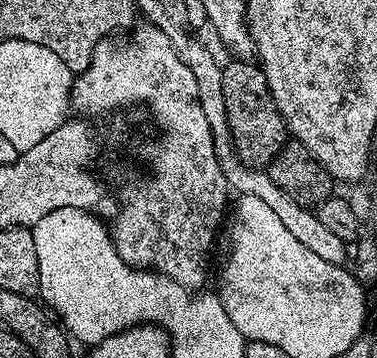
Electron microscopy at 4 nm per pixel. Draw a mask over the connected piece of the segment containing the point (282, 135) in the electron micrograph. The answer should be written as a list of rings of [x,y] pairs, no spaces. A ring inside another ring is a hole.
[[[238,57],[222,68],[224,81],[224,109],[228,113],[228,129],[234,142],[234,152],[244,165],[255,169],[269,168],[270,162],[288,142],[286,122],[276,109],[276,101],[268,89],[261,66],[257,62]]]

